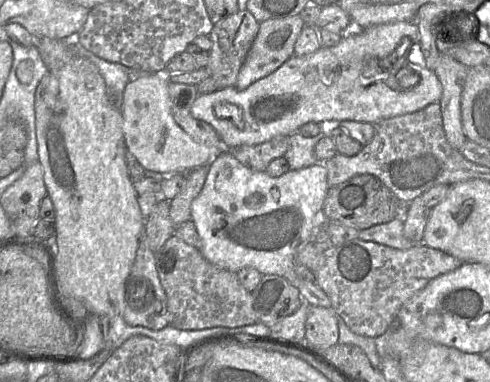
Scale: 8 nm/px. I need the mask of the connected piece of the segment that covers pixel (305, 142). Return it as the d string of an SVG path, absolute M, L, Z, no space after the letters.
M323 125L322 132L313 137L305 137L299 132L291 134L289 136L290 147L284 155L290 170L298 170L318 163L314 149L324 136L329 136L329 131Z

